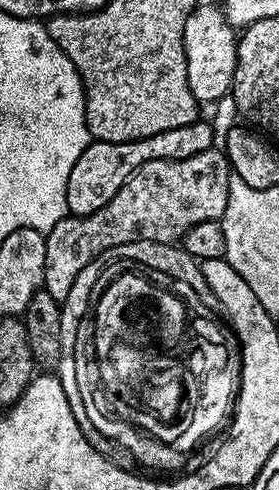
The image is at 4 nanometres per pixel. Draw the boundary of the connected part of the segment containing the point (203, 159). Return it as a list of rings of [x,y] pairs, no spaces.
[[[220,149],[199,152],[190,158],[179,160],[151,160],[139,167],[111,196],[111,200],[99,212],[91,212],[82,218],[66,216],[61,218],[55,228],[45,234],[45,280],[43,288],[57,302],[67,300],[67,292],[71,292],[71,284],[75,284],[75,276],[87,268],[91,259],[97,258],[107,248],[115,248],[119,244],[131,244],[135,240],[155,240],[156,242],[180,243],[185,233],[200,222],[216,222],[225,215],[227,196],[229,195],[229,175],[231,167],[228,158]]]

